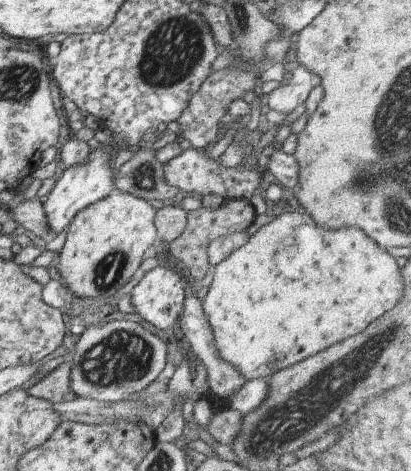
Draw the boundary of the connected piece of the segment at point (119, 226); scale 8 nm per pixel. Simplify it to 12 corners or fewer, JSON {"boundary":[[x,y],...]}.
{"boundary":[[112,189],[67,226],[69,296],[105,299],[157,240],[154,209]]}

